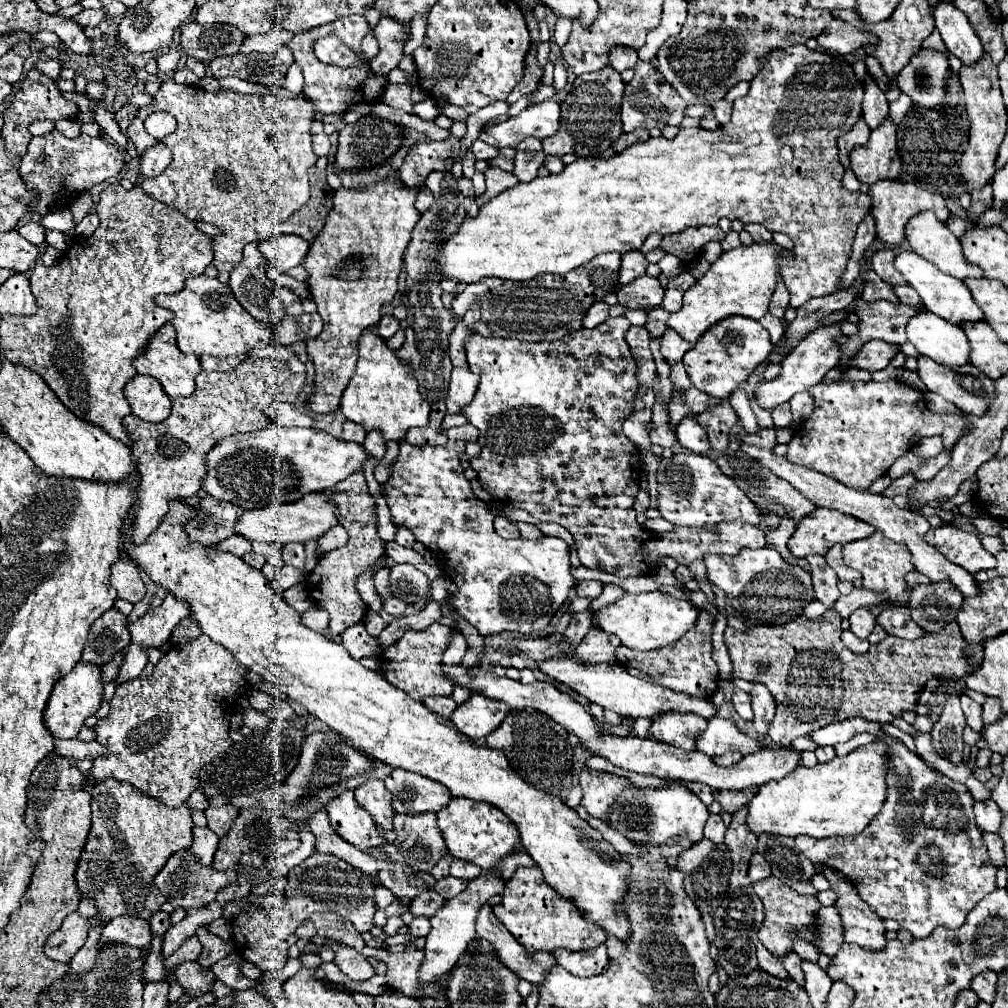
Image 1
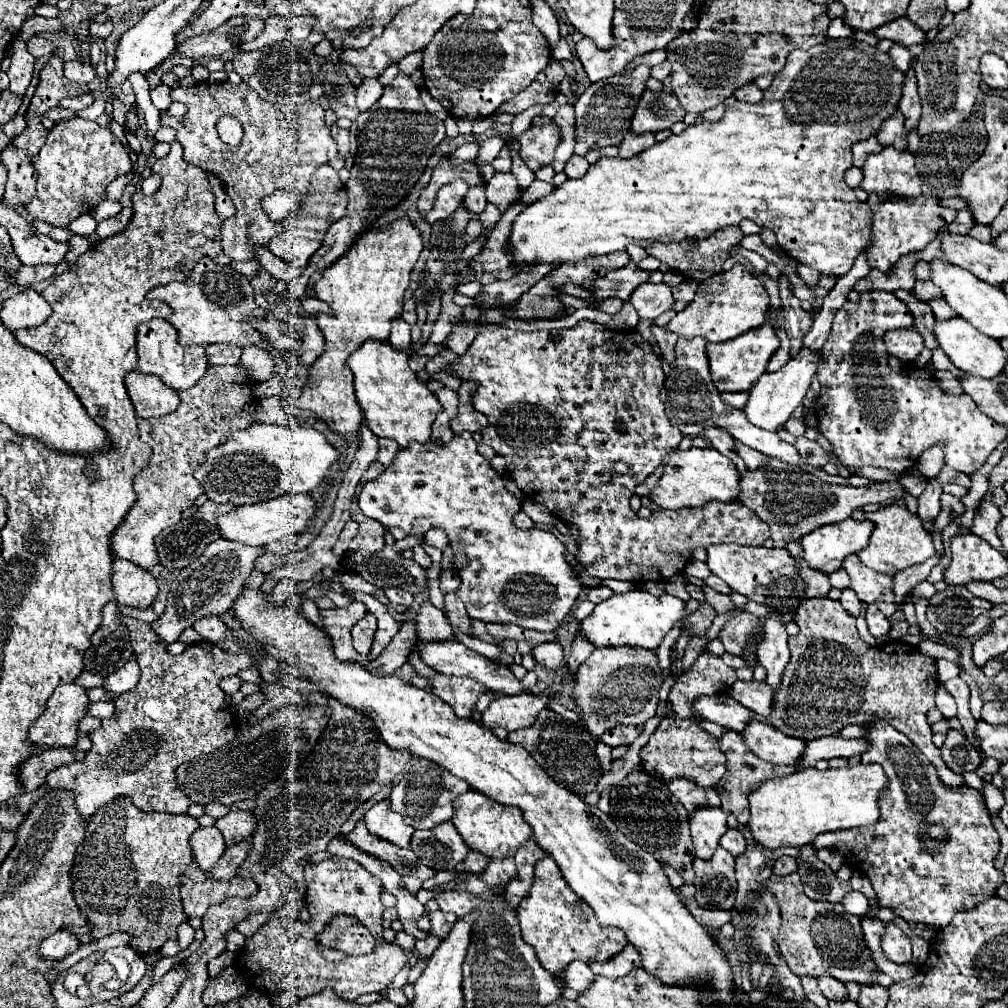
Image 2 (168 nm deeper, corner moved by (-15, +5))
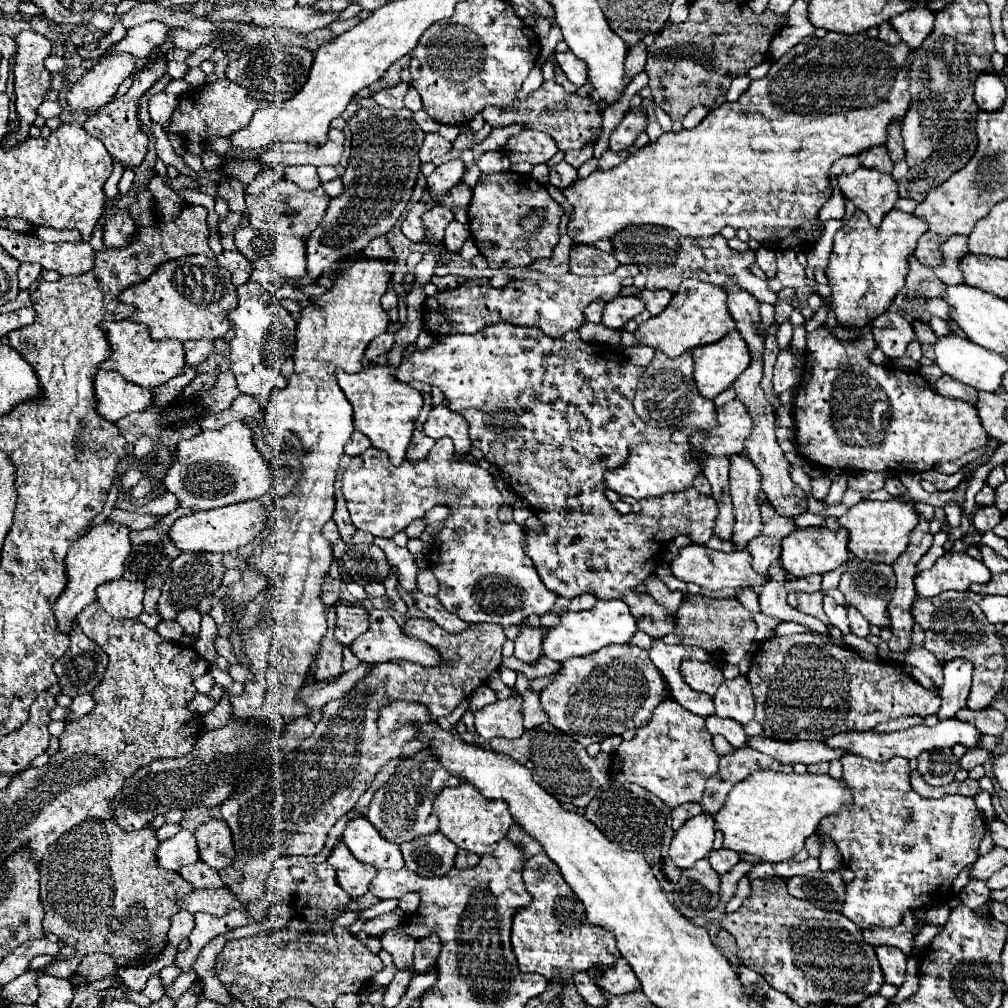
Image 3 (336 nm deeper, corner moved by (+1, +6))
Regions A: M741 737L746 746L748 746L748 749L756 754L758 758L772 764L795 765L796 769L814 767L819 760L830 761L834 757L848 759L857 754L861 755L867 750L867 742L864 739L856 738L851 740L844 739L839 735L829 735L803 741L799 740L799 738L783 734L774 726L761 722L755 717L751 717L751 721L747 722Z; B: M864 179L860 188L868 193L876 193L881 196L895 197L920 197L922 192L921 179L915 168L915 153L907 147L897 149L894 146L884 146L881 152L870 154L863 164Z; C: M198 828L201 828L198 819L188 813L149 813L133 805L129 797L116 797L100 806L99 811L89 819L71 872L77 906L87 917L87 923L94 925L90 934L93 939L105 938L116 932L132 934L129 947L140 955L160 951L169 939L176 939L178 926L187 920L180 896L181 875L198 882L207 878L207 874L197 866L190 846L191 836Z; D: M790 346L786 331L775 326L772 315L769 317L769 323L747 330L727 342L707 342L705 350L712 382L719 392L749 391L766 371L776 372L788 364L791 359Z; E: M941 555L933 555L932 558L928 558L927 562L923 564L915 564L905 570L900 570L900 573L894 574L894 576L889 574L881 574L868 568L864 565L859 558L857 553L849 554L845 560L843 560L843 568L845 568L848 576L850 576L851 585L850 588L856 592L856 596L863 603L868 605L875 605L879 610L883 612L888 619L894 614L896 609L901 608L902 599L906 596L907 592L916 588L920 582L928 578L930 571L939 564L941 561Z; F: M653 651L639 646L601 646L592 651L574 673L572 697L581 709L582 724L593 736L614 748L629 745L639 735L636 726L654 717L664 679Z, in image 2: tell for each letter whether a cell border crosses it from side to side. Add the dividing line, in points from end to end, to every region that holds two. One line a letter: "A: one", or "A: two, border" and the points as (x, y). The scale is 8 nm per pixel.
A: two, border (805, 741), (802, 755), (795, 762), (795, 765)
B: one
C: one
D: two, border (769, 323), (779, 339), (779, 346), (769, 359), (766, 367), (767, 370)
E: two, border (893, 576), (891, 578), (891, 591), (894, 594), (894, 605), (897, 608)
F: two, border (635, 727), (632, 724), (619, 724), (610, 727), (601, 736)

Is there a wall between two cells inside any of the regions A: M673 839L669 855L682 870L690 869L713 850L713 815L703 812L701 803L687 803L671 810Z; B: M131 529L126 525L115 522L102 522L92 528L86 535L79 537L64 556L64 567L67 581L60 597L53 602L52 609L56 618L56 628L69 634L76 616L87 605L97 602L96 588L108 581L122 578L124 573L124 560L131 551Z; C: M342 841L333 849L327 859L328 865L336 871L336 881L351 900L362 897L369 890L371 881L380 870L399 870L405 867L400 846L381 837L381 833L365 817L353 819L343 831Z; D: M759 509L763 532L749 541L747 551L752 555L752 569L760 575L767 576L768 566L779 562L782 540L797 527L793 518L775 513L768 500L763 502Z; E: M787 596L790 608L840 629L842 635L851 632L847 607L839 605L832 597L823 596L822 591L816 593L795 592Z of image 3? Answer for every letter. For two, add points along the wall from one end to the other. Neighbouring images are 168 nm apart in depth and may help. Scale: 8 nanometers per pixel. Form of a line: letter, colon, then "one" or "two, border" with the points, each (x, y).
A: two, border (703, 812), (688, 818), (673, 832)
B: one
C: two, border (341, 841), (354, 856), (367, 864), (371, 864), (377, 870)
D: one
E: two, border (823, 596), (822, 608), (826, 615), (827, 623)

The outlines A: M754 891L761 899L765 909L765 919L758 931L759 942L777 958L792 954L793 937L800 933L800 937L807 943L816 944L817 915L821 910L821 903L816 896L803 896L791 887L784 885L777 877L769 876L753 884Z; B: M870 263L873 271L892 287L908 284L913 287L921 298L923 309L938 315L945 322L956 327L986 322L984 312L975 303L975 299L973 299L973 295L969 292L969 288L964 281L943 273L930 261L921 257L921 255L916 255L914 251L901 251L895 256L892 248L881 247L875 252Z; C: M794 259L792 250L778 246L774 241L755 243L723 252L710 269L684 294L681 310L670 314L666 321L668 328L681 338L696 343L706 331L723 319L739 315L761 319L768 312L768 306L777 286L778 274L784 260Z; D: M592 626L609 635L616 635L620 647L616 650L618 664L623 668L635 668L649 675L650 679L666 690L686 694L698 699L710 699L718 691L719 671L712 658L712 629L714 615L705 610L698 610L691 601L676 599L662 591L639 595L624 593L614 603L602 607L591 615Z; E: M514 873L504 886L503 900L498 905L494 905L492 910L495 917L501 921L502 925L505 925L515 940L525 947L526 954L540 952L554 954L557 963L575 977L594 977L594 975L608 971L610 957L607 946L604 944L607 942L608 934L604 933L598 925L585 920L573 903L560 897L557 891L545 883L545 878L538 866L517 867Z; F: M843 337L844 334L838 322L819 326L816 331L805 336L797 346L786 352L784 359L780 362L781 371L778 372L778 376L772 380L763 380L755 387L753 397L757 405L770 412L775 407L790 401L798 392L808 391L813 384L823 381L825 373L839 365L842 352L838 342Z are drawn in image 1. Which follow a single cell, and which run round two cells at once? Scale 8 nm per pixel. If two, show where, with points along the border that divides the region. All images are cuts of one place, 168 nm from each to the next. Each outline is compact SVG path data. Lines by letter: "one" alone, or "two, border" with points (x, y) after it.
A: one
B: two, border (895, 256), (893, 264), (908, 283)
C: one
D: two, border (698, 610), (692, 625), (672, 643), (650, 650), (637, 650), (628, 646), (620, 646)
E: two, border (603, 944), (580, 951), (558, 949), (554, 954)
F: one

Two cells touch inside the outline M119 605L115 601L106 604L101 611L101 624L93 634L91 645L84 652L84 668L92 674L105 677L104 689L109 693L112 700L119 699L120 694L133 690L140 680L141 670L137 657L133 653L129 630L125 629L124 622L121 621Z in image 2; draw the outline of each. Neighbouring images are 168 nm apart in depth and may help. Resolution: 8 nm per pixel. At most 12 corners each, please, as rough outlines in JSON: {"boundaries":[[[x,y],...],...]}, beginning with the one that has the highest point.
{"boundaries":[[[115,601],[84,652],[84,668],[107,678],[134,655]],[[136,655],[104,681],[112,700],[133,690],[141,670]]]}

